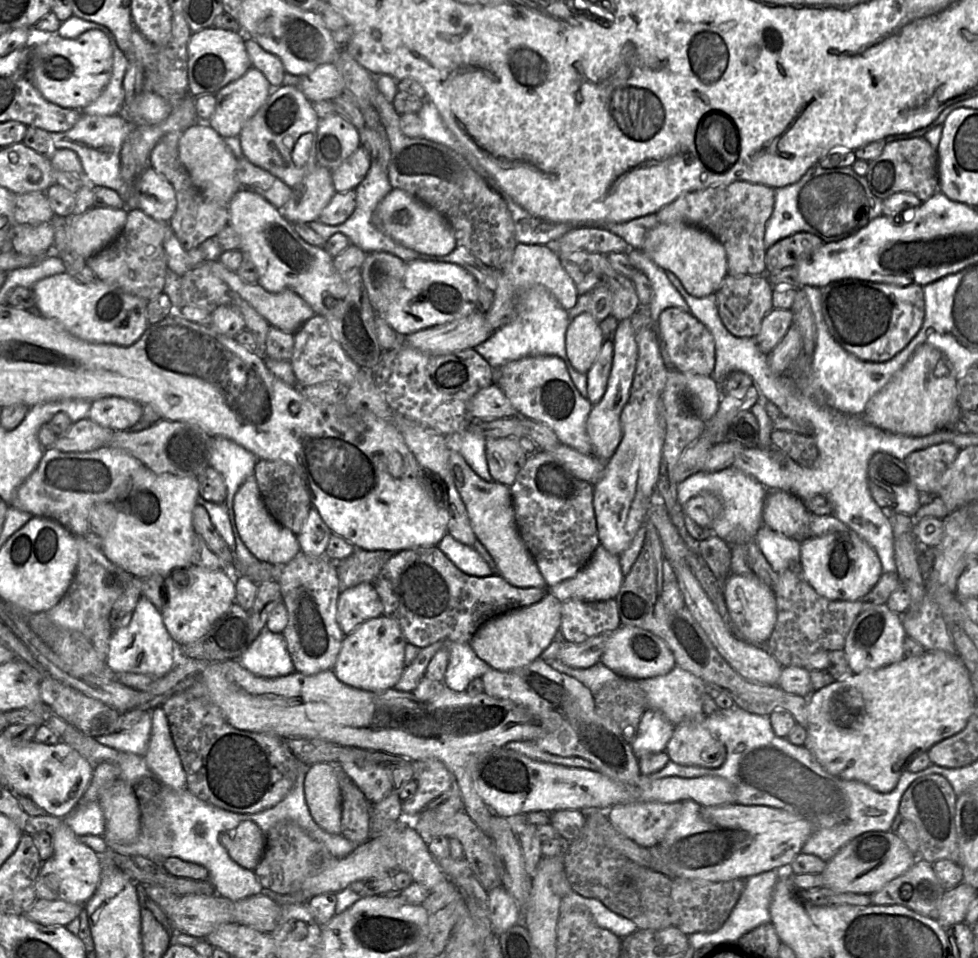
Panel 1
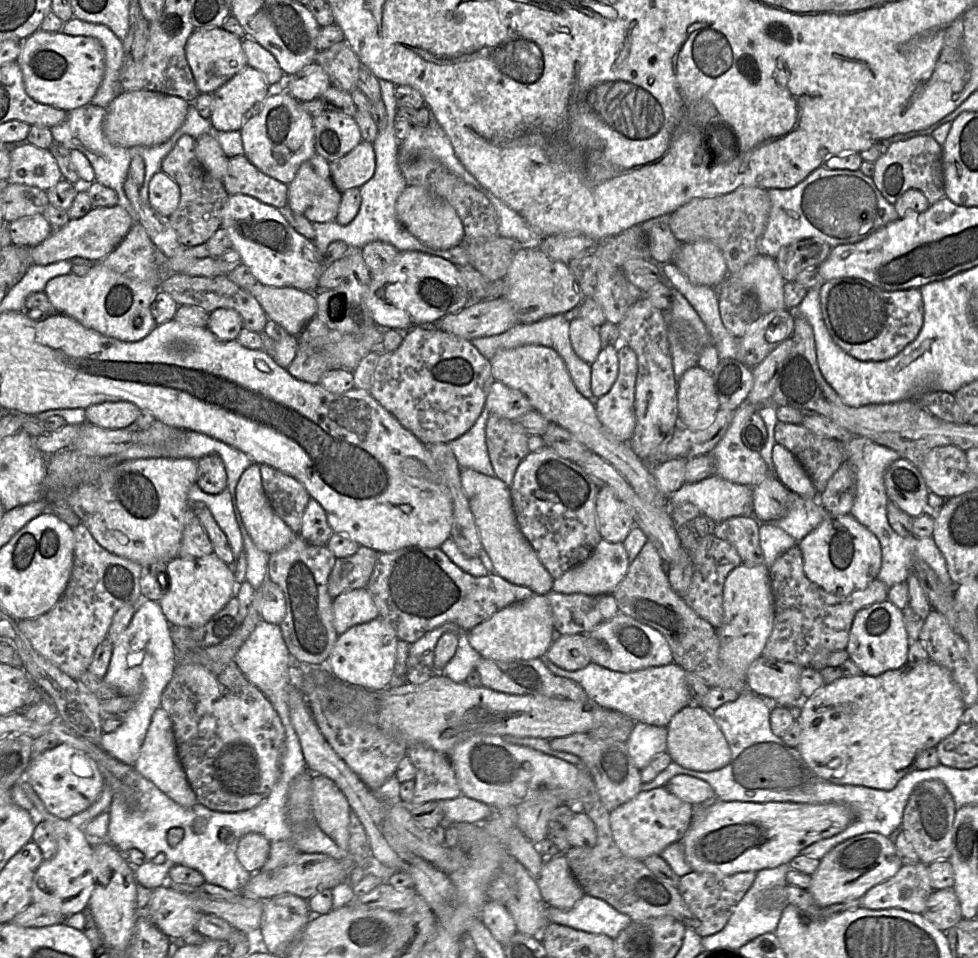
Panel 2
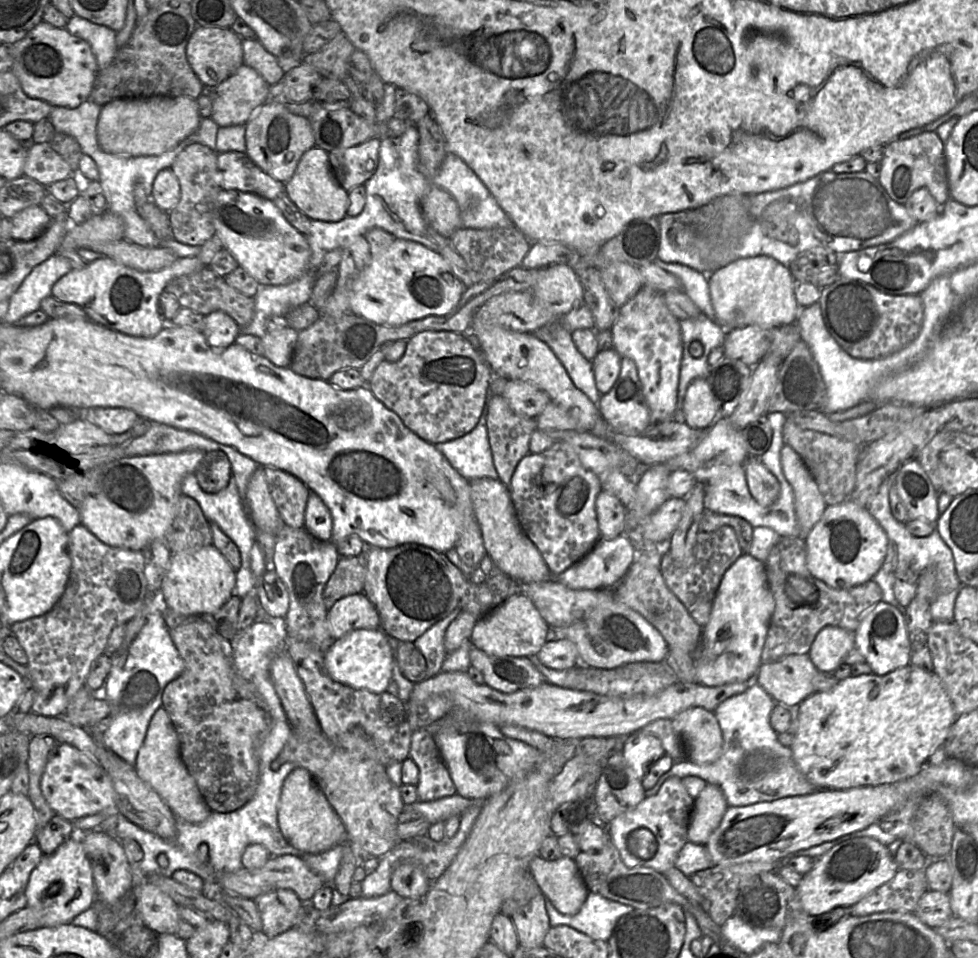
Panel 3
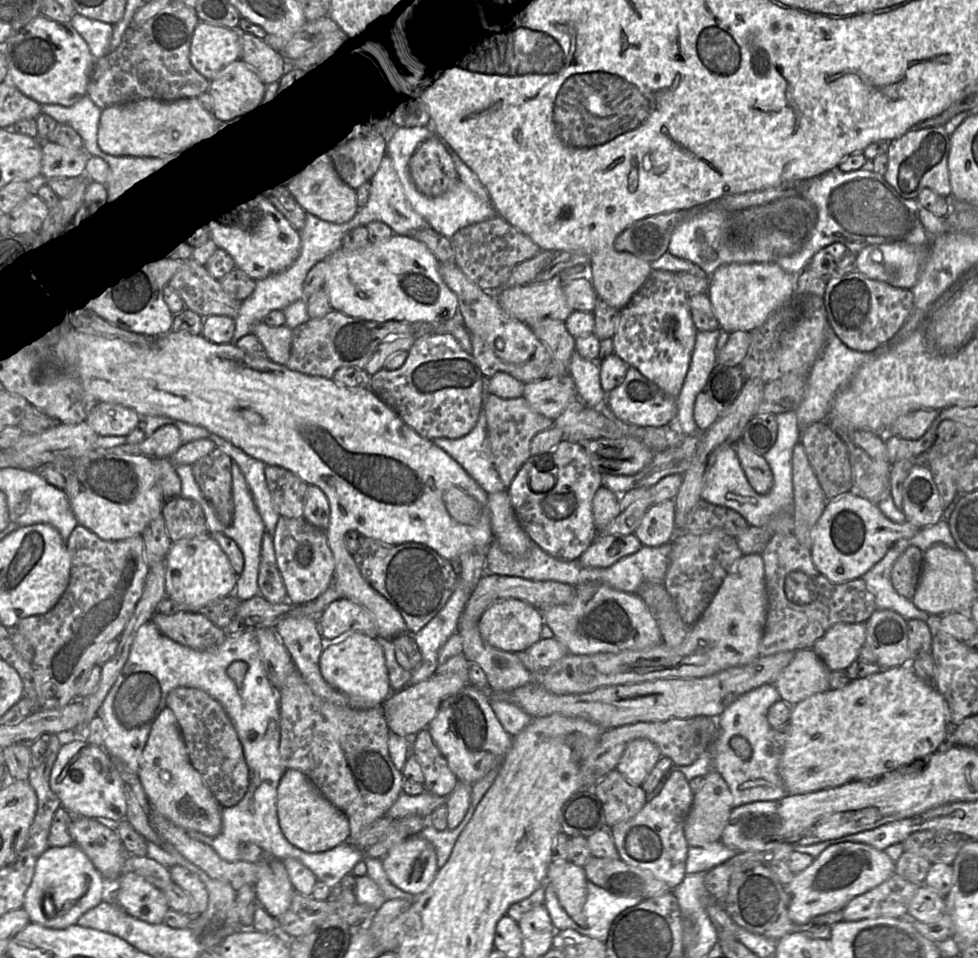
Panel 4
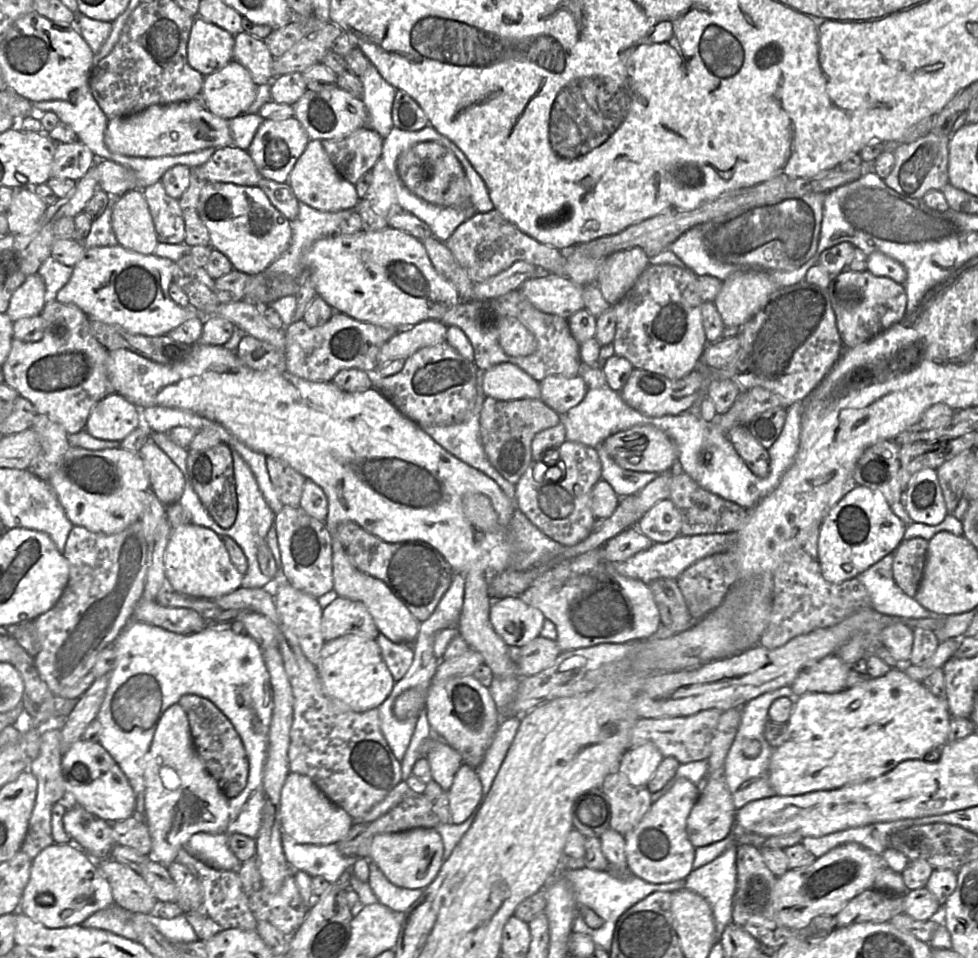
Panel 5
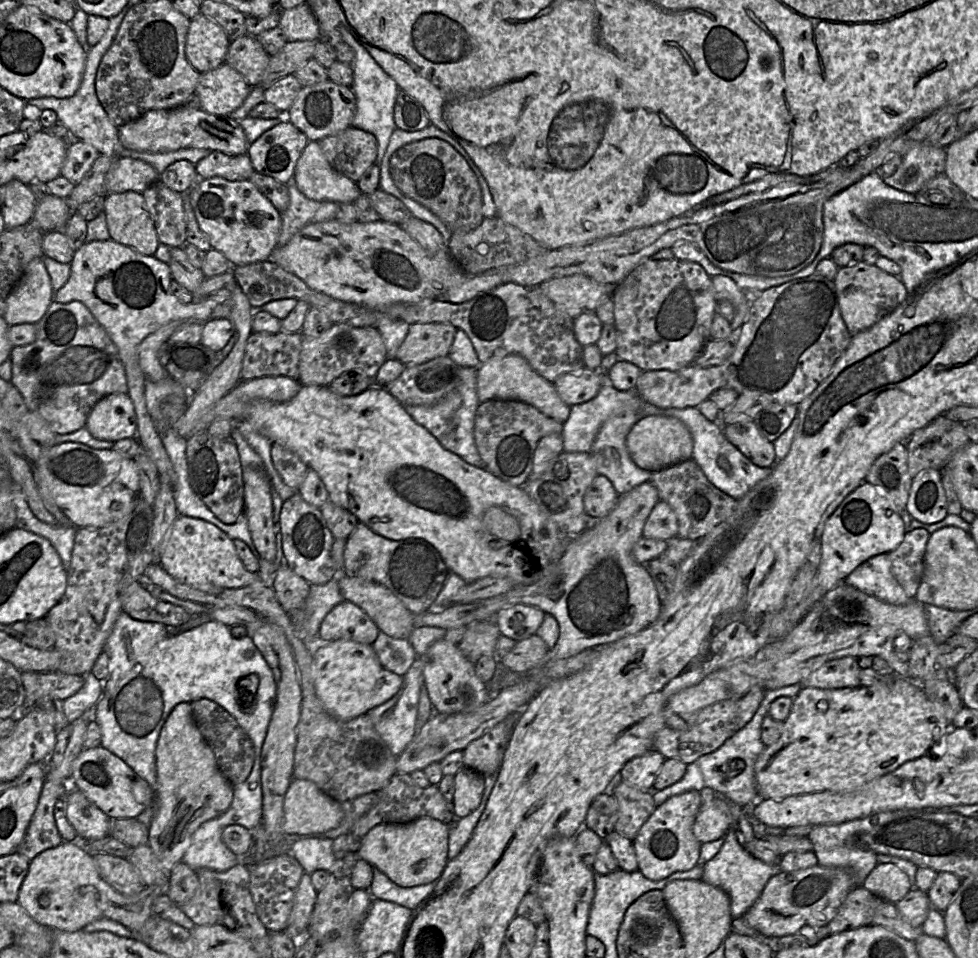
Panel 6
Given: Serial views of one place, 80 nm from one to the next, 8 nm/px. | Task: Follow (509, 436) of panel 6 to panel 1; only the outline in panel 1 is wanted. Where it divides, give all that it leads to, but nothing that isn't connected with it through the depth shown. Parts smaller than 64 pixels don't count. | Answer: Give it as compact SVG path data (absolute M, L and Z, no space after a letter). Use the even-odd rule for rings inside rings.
M516 437L486 439L485 447L492 480L510 488L525 464L528 454Z

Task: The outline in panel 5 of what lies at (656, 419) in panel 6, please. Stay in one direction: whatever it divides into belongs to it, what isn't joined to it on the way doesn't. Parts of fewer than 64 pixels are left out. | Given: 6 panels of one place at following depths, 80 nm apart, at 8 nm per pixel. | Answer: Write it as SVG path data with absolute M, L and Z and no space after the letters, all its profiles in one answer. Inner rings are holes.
M637 425L607 437L601 445L621 468L637 472L681 472L677 449L670 437L653 425Z

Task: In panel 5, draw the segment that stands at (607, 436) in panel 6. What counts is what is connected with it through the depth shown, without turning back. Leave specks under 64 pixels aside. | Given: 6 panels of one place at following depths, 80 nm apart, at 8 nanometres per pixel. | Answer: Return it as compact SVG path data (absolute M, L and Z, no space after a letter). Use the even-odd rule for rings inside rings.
M602 445L595 449L601 462L601 479L607 481L620 498L637 494L660 475L656 472L637 472L623 469L615 463Z

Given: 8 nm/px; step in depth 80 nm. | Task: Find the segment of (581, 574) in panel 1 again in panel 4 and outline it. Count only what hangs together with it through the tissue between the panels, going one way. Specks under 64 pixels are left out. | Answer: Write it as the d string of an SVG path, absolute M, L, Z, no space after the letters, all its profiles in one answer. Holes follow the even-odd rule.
M635 533L598 535L578 560L584 567L605 568L637 552L642 546Z

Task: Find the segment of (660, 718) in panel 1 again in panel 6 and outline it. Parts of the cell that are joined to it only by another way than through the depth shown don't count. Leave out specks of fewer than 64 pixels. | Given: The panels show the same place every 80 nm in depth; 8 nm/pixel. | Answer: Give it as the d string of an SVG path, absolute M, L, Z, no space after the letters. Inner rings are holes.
M656 749L634 757L621 769L619 779L637 789L652 791L665 757Z

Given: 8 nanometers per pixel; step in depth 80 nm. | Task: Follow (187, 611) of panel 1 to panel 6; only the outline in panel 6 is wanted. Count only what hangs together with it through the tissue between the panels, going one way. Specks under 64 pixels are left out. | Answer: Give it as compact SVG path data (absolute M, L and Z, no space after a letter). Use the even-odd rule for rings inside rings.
M183 515L175 519L168 533L160 556L160 564L172 578L192 587L209 585L215 588L240 588L262 582L257 573L245 569L233 540L225 532L205 520Z

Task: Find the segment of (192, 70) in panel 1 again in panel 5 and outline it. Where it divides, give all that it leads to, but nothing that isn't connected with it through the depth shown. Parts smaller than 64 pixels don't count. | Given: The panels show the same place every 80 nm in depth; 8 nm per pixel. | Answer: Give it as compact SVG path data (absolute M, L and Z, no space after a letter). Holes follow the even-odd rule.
M196 17L187 46L188 63L203 76L219 71L233 61L235 36Z

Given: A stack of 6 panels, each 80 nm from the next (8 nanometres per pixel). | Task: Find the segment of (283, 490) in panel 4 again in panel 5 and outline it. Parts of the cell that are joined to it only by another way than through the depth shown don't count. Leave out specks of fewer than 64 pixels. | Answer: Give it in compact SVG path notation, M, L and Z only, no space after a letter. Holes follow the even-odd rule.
M267 457L266 466L270 481L284 506L300 507L300 500L306 478L285 461Z

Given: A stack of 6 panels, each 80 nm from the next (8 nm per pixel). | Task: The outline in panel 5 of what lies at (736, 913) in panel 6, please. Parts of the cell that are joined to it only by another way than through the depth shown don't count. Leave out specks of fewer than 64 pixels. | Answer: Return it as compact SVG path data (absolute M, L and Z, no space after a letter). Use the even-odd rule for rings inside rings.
M734 843L720 856L693 870L684 888L703 896L712 909L716 942L720 942L725 927L732 922L732 902L736 889L737 844Z

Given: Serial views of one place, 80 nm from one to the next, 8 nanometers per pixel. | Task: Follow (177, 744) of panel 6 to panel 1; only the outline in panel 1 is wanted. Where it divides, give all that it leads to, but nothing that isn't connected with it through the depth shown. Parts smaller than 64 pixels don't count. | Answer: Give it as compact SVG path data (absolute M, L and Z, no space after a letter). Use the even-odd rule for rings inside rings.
M162 707L152 710L151 736L144 758L157 780L174 789L186 789L186 775Z

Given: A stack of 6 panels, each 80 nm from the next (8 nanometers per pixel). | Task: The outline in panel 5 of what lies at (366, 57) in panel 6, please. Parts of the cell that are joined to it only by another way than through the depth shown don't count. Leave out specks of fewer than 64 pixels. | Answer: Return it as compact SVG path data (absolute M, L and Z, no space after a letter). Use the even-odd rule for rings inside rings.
M370 62L359 79L363 84L361 100L368 114L366 127L376 131L384 140L393 128L391 112L396 89Z

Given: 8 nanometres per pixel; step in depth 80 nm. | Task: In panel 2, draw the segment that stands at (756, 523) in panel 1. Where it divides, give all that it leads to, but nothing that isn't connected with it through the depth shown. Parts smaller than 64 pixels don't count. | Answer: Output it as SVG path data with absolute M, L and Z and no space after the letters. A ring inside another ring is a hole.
M711 475L695 483L684 483L671 496L673 505L692 503L701 514L718 523L733 517L753 517L753 487L730 482L718 475Z

